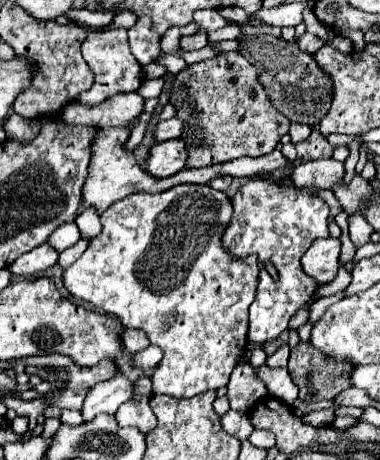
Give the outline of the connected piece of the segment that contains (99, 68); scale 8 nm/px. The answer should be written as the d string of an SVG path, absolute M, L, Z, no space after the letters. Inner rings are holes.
M112 29L112 31L104 31L104 33L88 33L88 37L82 43L82 55L84 55L86 63L90 65L90 69L94 71L96 81L94 81L92 89L88 89L86 93L80 93L74 99L78 103L100 105L102 101L106 101L108 97L112 97L116 93L138 91L138 87L144 81L142 65L136 61L136 57L132 55L132 51L128 47L128 31L126 29Z

